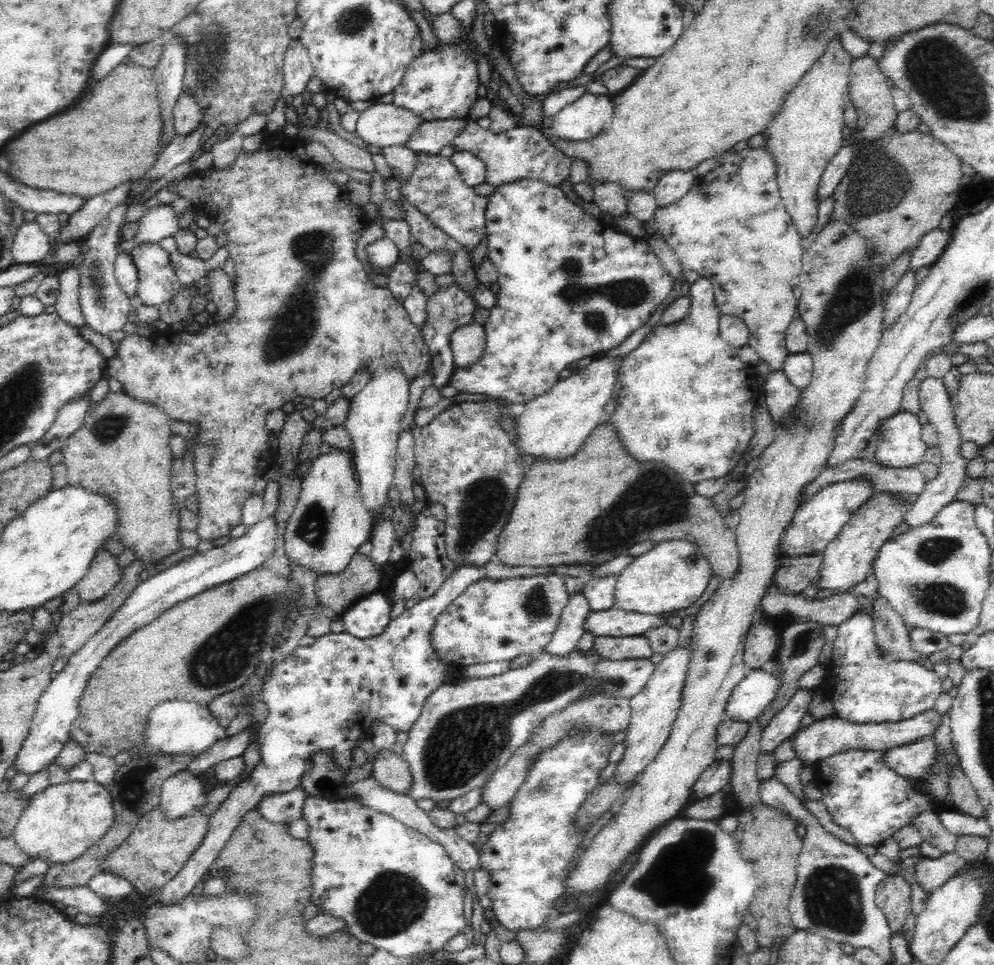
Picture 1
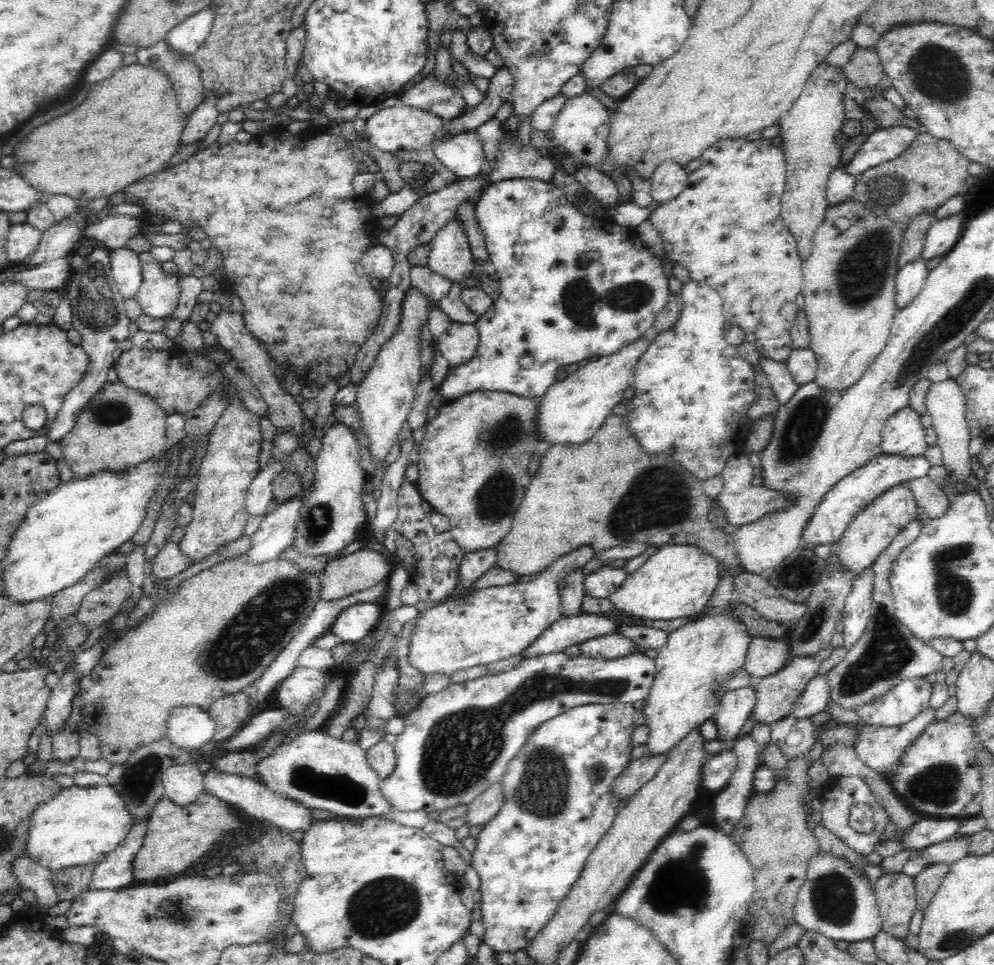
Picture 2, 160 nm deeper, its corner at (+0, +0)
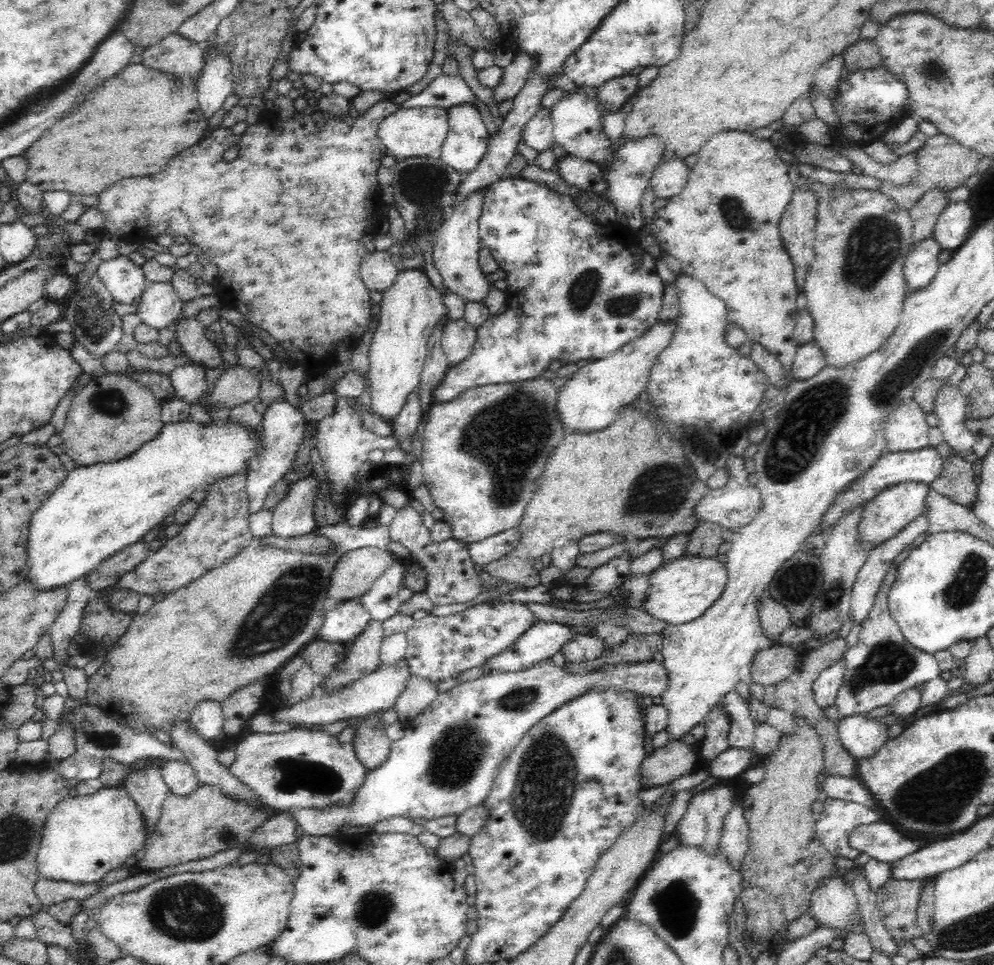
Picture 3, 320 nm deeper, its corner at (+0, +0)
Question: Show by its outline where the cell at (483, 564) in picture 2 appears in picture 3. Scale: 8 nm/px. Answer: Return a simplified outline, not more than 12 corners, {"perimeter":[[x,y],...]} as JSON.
{"perimeter":[[514,527],[469,543],[474,564],[487,565],[514,550],[520,529]]}

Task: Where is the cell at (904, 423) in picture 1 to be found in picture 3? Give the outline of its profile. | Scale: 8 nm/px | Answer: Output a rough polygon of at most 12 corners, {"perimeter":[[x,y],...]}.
{"perimeter":[[913,398],[885,422],[886,451],[929,446],[926,414]]}

